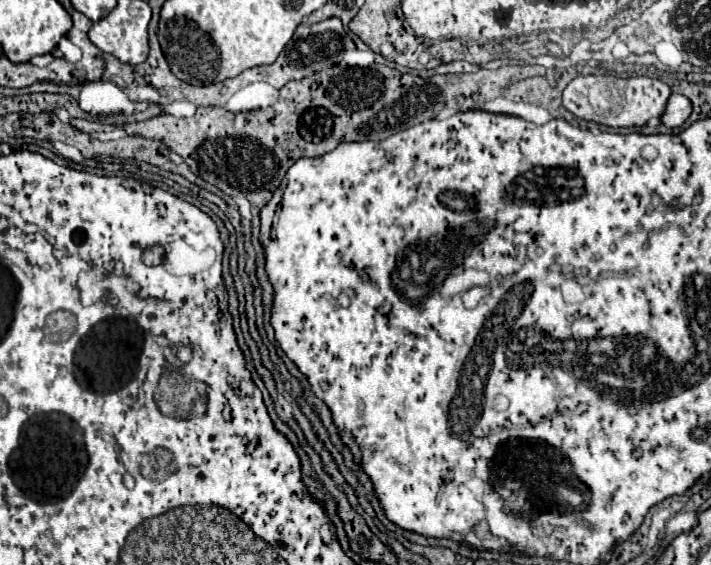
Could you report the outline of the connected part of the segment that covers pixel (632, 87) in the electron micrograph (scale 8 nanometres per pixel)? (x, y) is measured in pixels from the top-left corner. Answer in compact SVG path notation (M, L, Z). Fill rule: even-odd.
M578 75L574 77L564 93L562 105L580 119L602 123L608 127L632 127L644 125L652 117L664 113L666 101L670 97L670 87L658 79L650 77L612 77L612 75Z

